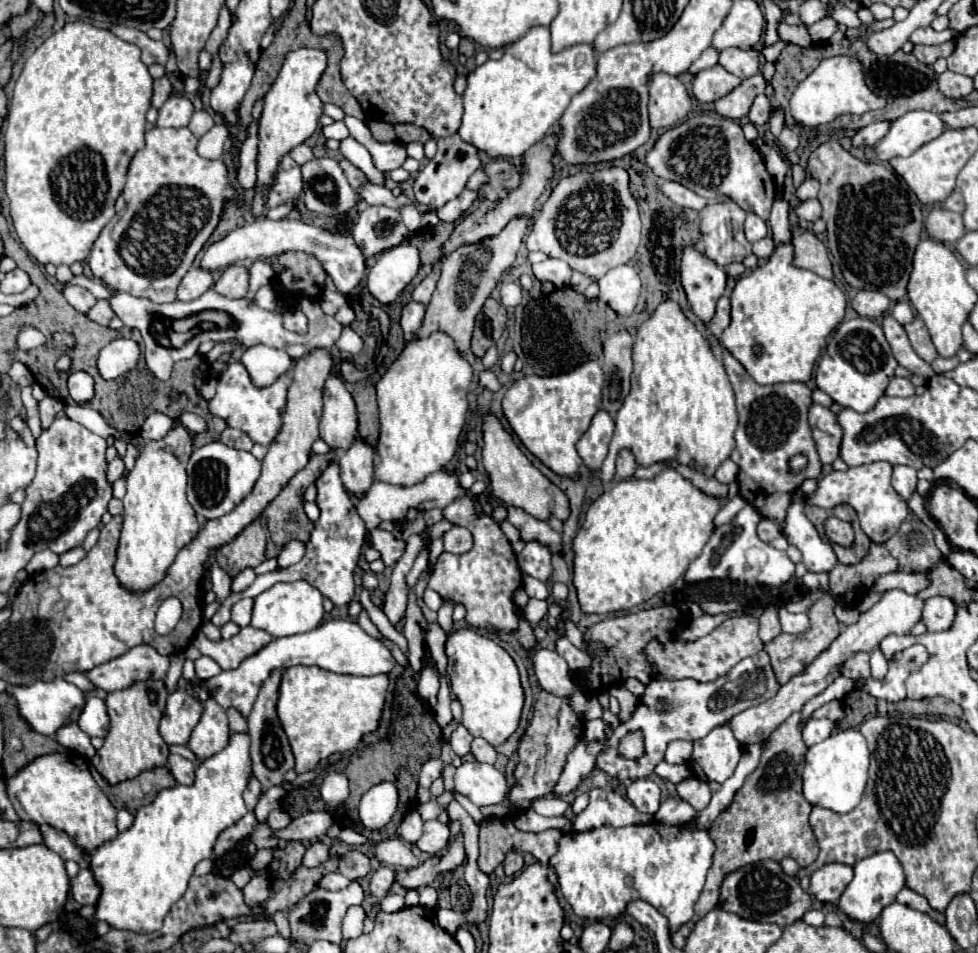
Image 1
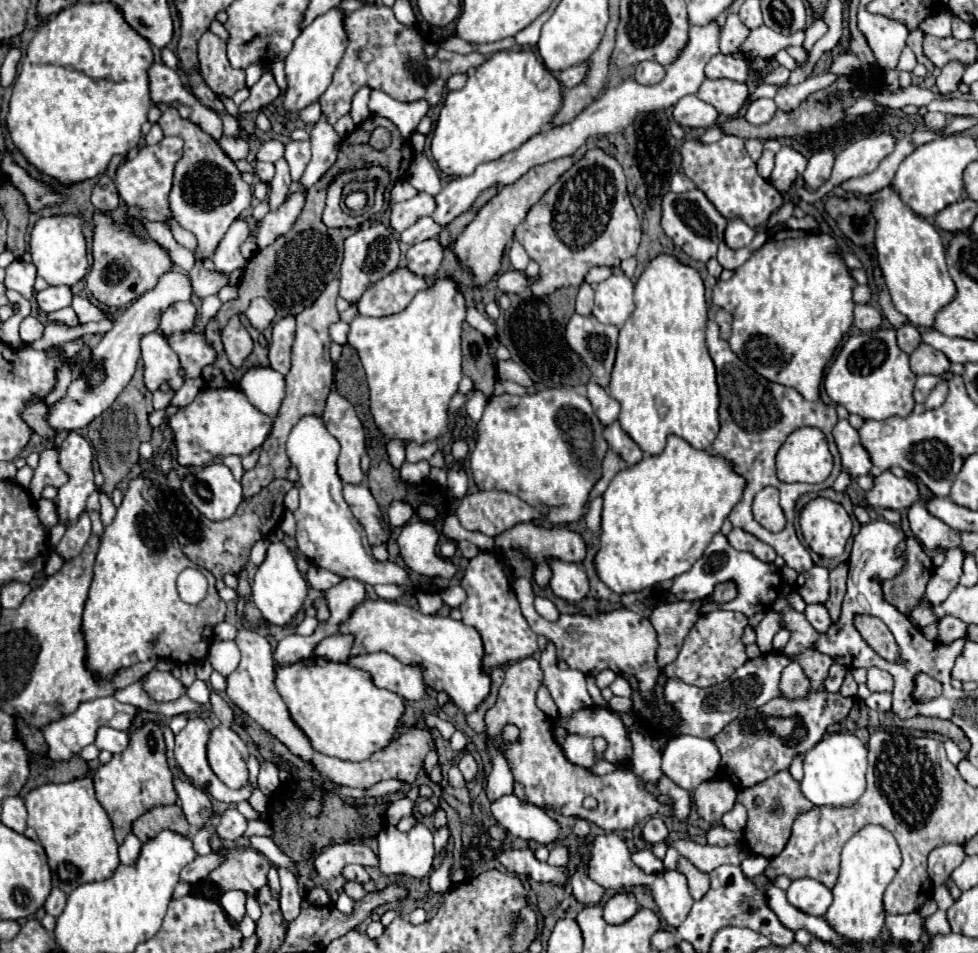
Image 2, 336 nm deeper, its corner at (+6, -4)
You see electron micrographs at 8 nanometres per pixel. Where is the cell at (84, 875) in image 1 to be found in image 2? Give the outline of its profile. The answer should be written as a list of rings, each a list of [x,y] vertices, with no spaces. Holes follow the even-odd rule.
[[[52,890],[50,892],[50,896],[46,898],[46,902],[44,902],[44,910],[46,910],[46,914],[52,914],[52,916],[60,916],[62,914],[62,910],[64,910],[64,906],[66,906],[66,894],[64,892],[60,892],[60,890]]]

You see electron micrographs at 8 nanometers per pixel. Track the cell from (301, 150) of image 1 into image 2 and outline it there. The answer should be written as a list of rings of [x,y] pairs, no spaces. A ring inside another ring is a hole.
[[[268,140],[260,146],[256,160],[264,160],[264,162],[276,162],[280,156],[284,156],[284,144],[280,140]]]

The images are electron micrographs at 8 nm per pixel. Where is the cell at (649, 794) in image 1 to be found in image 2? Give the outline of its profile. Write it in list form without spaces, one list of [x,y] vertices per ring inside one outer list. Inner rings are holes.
[[[654,816],[654,818],[650,818],[646,822],[642,834],[644,834],[644,840],[650,842],[650,844],[660,844],[660,842],[664,842],[668,838],[668,830],[666,830],[662,818],[658,818],[658,816]]]

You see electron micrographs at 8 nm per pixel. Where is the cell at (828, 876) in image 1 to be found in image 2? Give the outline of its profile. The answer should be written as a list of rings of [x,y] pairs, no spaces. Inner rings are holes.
[[[812,878],[794,880],[786,890],[786,898],[794,908],[812,916],[824,916],[832,904],[832,892]]]

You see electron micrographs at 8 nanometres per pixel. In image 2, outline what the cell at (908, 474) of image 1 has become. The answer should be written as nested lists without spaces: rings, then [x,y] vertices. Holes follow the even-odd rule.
[[[922,502],[912,504],[912,508],[908,510],[908,520],[914,538],[930,552],[960,546],[960,534],[948,528],[942,520],[930,516]]]

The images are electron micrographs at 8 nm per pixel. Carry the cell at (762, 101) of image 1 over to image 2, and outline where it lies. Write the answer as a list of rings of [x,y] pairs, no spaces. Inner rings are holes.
[[[760,98],[760,100],[752,100],[748,106],[746,106],[746,112],[744,112],[744,118],[750,122],[750,124],[766,124],[774,118],[776,114],[776,104],[774,100],[768,100],[768,98]]]

